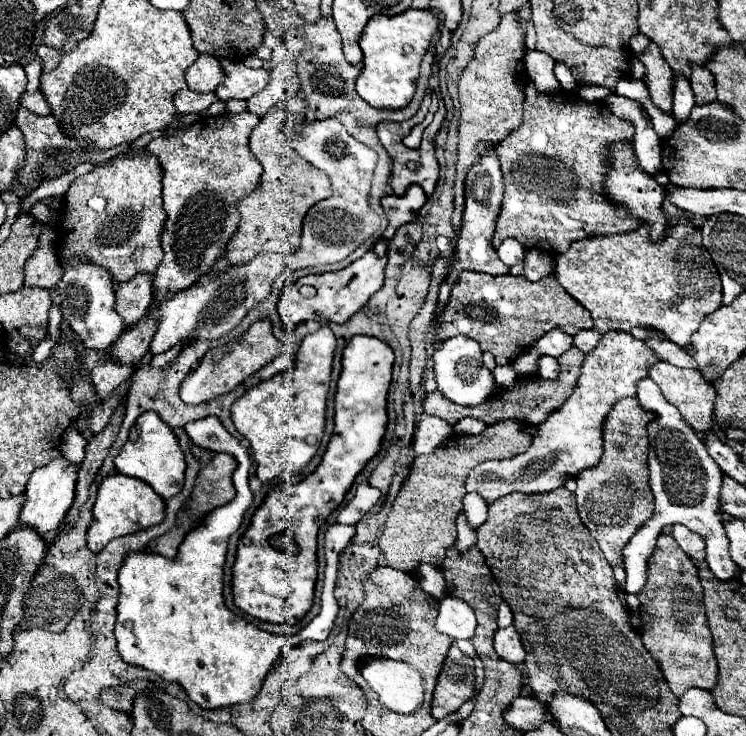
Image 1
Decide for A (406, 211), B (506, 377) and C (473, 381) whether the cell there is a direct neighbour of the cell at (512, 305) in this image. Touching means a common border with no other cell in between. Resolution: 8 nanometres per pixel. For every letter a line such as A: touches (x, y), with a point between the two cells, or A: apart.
A: apart
B: touches (504, 365)
C: touches (467, 337)

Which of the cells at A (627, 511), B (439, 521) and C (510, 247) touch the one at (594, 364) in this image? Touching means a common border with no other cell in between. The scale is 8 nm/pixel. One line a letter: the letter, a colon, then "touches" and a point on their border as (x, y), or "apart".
A: touches (602, 434)
B: touches (494, 459)
C: apart

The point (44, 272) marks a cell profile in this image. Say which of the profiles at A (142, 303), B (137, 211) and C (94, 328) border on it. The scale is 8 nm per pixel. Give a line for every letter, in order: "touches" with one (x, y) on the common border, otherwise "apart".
A: apart
B: touches (57, 254)
C: touches (61, 276)

